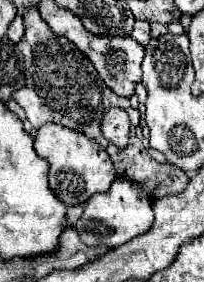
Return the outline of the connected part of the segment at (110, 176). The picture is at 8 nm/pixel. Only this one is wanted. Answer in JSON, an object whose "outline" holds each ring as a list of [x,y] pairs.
{"outline":[[[44,124],[34,138],[34,148],[38,156],[48,160],[50,188],[64,206],[84,204],[92,194],[106,192],[116,180],[116,170],[106,150],[102,150],[102,146],[92,138],[86,138],[84,134],[78,134],[60,124]]]}

